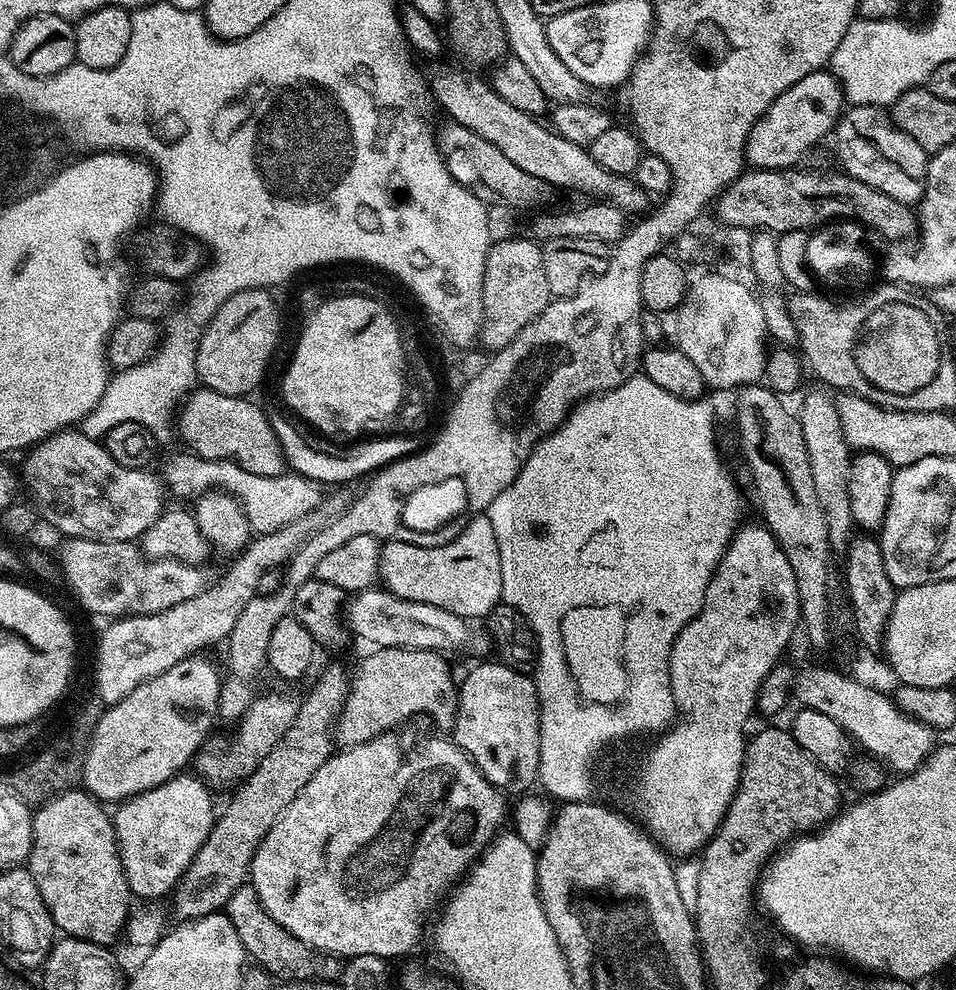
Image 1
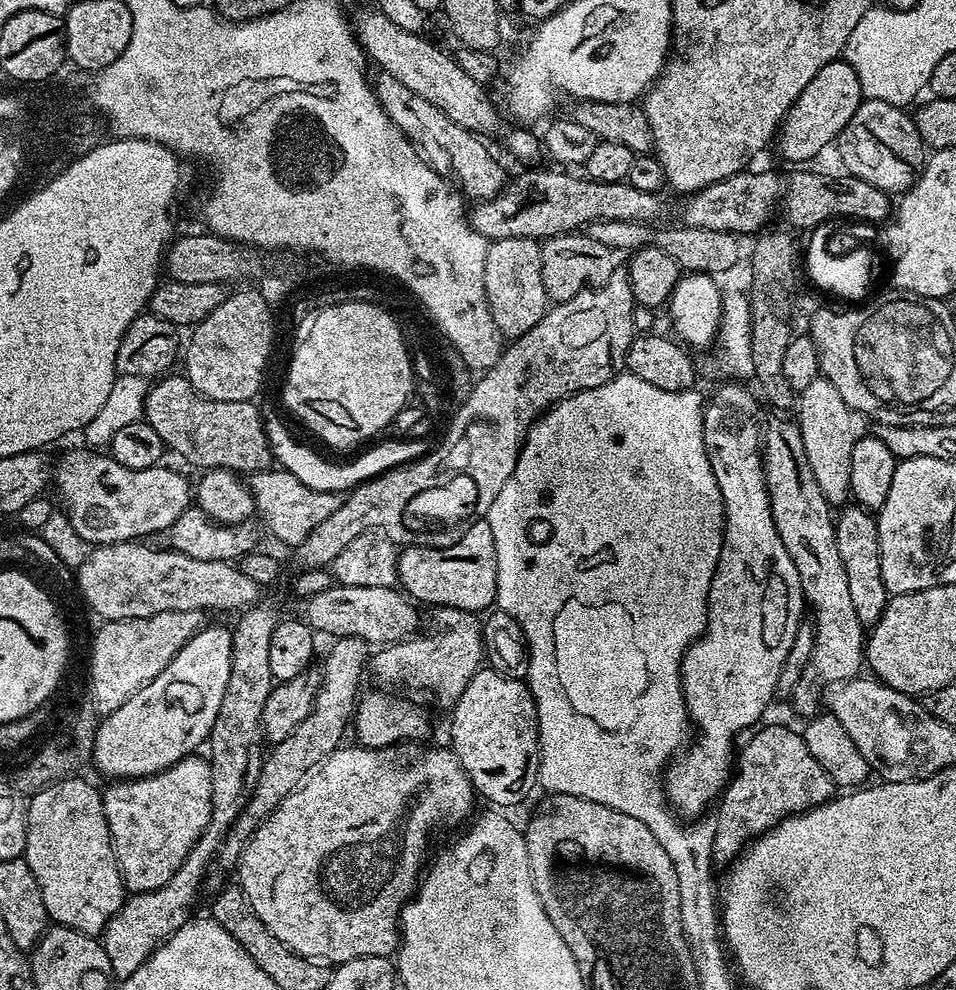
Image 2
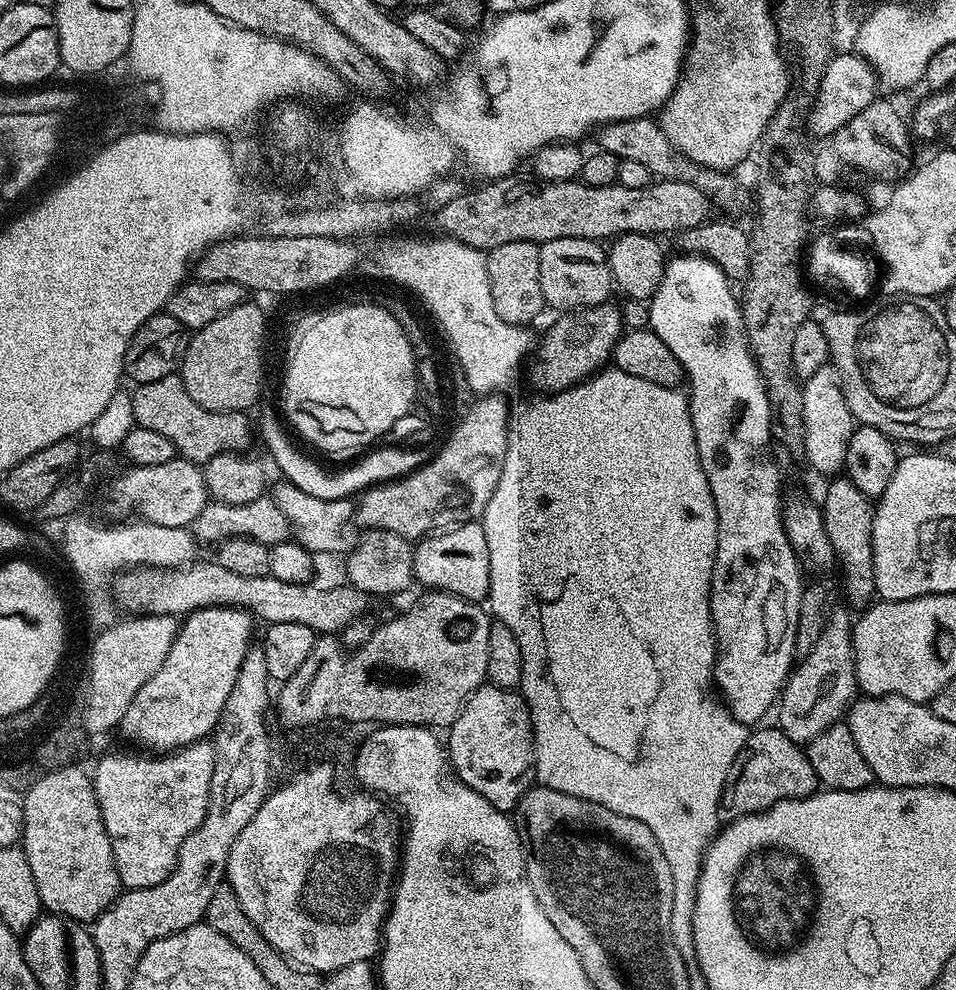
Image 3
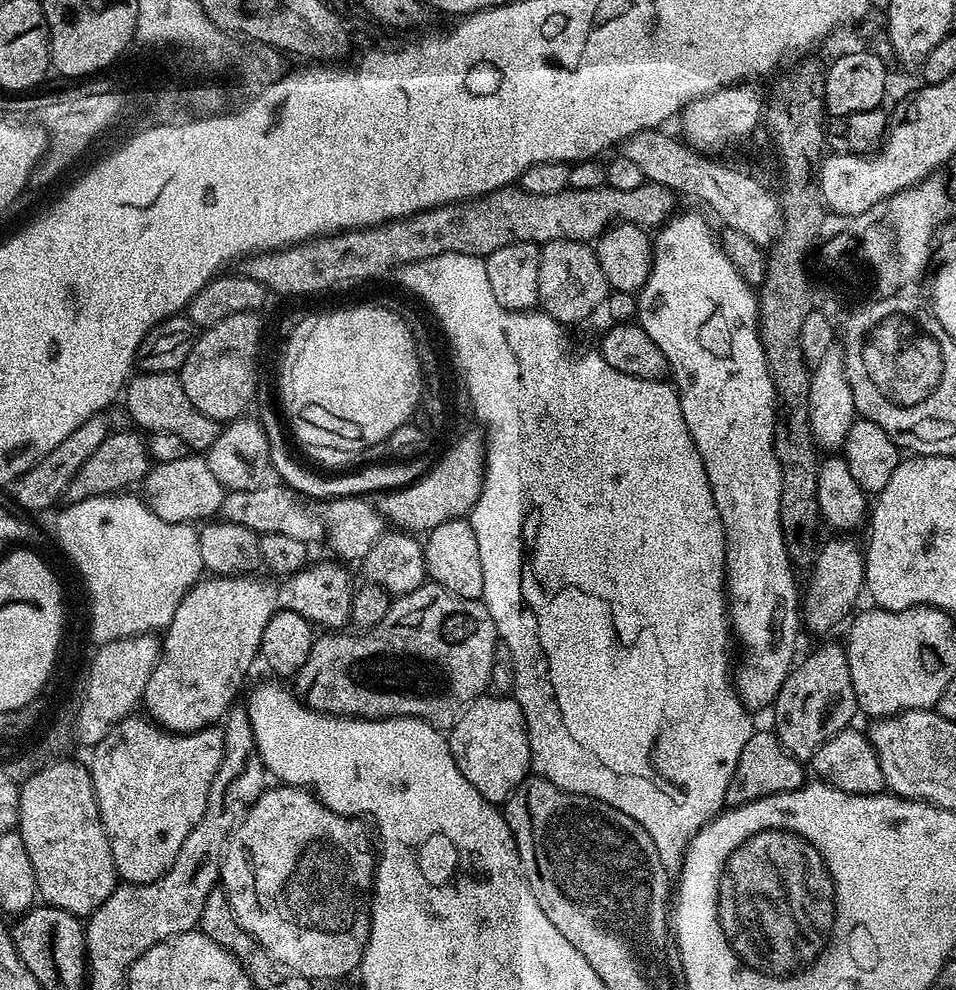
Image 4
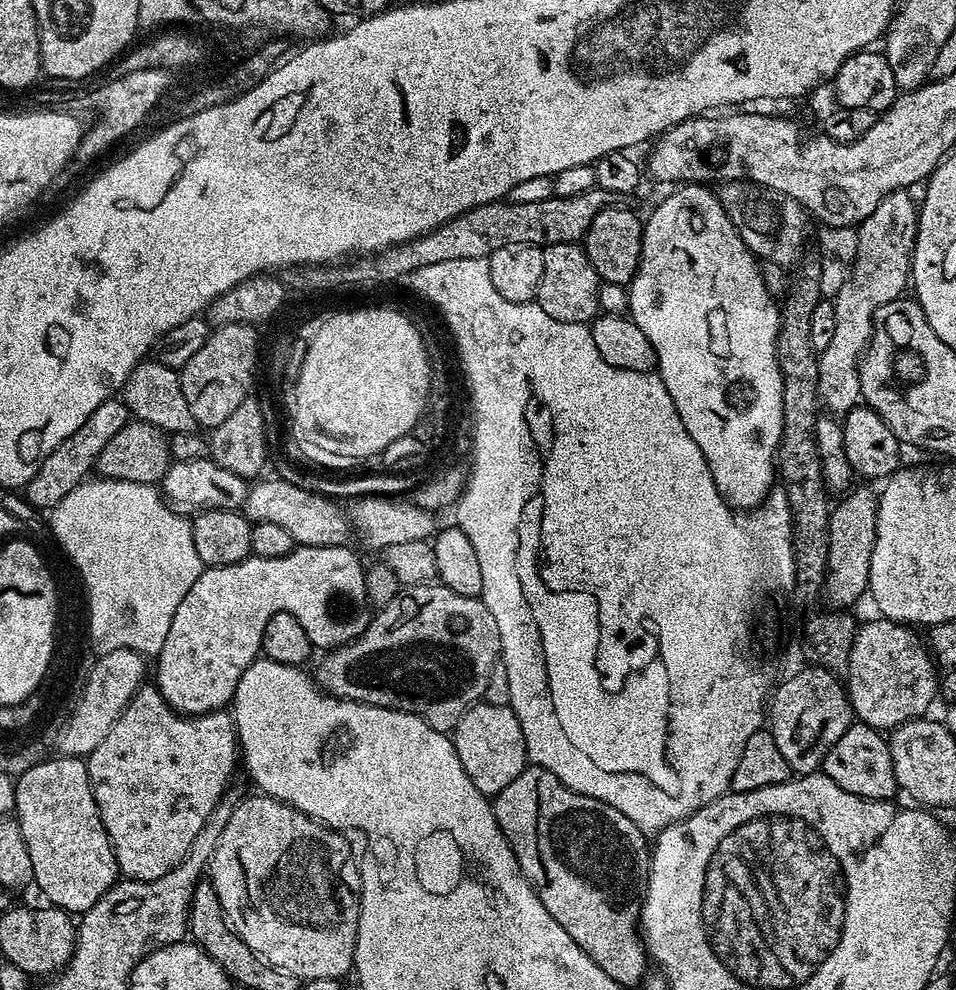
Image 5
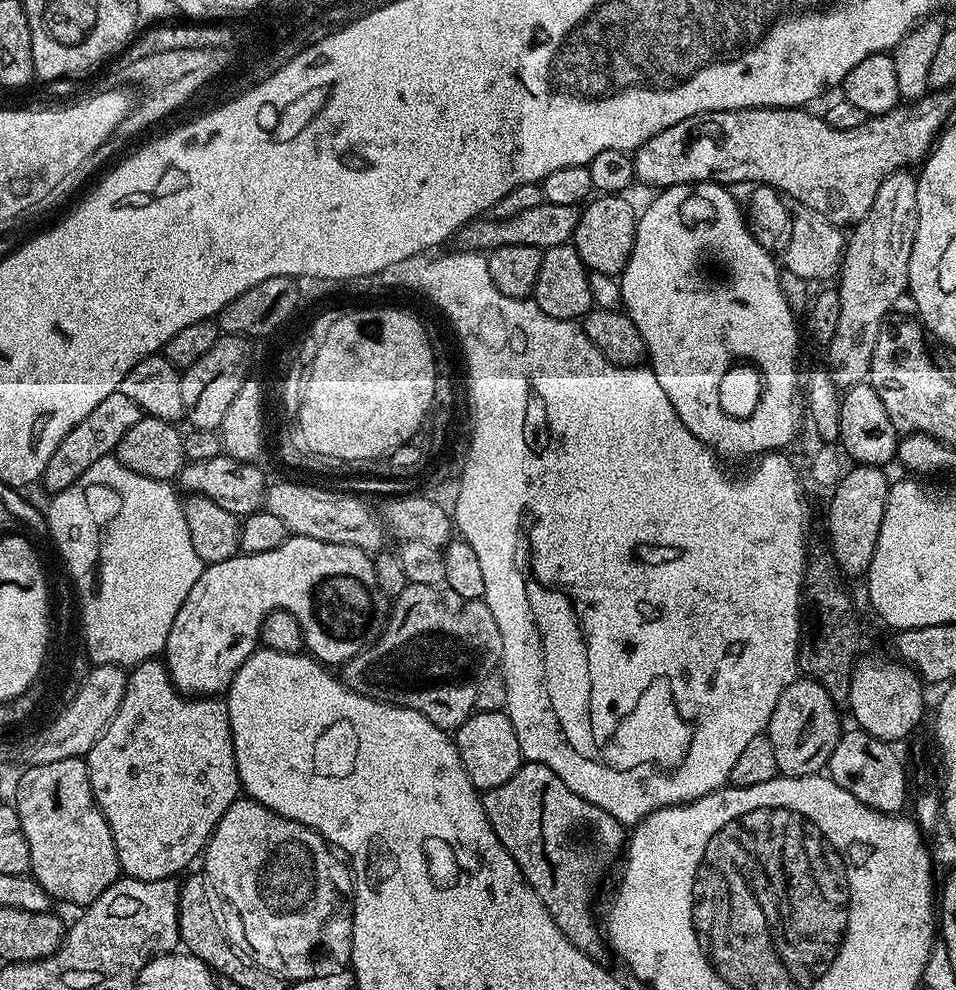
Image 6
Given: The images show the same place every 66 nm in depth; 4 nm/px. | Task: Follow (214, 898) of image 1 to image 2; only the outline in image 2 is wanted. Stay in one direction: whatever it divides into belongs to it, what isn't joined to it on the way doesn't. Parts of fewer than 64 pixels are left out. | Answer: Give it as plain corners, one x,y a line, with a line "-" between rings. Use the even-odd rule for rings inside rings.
357,636
337,637
331,644
333,644
333,646
324,660
322,678
319,677
316,696
312,702
310,714
298,724
287,738
273,745
271,750
267,753
264,764
260,768
260,774
254,794
251,796
250,802
243,808
242,814
232,824
232,828
228,832
228,836
219,850
219,863
222,862
226,866
232,865
233,867
239,861
241,850
245,843
247,843
249,837
256,832
256,828
264,821
265,817
272,813
286,797
292,792
295,792
308,778
309,774
315,771
317,765
322,763
330,753
335,752
343,743
342,736
346,730
347,724
349,727
351,718
355,713
355,707
358,703
360,694
358,686
362,678
363,670
365,673
372,646
366,643
364,639
358,638

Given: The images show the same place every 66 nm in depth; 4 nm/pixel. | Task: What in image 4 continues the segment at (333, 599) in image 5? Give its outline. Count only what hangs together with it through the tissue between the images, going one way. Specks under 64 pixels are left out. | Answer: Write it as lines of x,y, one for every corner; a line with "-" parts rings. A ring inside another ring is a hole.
335,562
336,564
315,564
309,563
307,566
283,577
279,580
276,578
268,578
272,580
263,580
260,574
249,574
247,576
214,576
209,575
207,578
201,579
199,582
189,588
186,595
180,600
178,610
174,610
174,618
168,627
163,629
162,643
160,646
160,657
154,666
154,674
150,674
150,682
146,682
146,690
144,691
143,707
146,709
147,715
155,720
165,732
197,732
203,728
211,728
217,722
223,721
229,708
233,707
236,695
240,692
240,687
244,684
244,679
248,676
248,671
252,668
252,663
257,663
258,653
260,650
260,639
262,638
262,630
266,630
266,622
278,611
285,612
300,612
302,618
306,618
314,626
321,624
321,629
324,630
340,630
347,625
351,618
352,598
354,593
354,583
348,577
348,572
343,563

